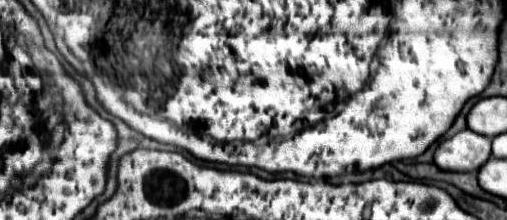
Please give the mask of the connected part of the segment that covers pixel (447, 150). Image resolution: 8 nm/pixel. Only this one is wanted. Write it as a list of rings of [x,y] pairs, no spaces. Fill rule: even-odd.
[[[463,130],[439,144],[435,150],[435,164],[441,170],[473,172],[479,170],[491,156],[491,138],[473,130]]]

